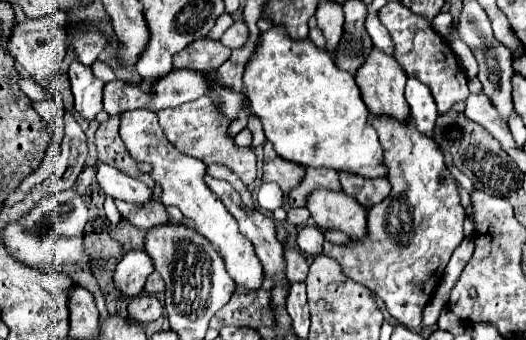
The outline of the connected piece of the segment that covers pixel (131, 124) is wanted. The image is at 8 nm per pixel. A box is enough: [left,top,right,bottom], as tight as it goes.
[119,110,265,290]

